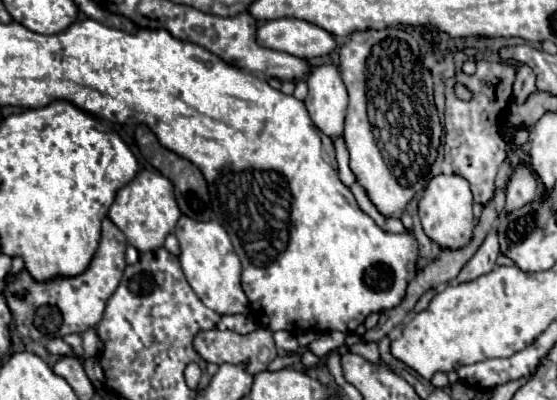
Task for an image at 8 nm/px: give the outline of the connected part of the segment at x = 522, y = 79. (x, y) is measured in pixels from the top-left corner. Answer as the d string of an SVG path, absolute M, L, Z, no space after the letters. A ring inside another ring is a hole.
M517 66L511 100L517 104L523 104L533 92L535 92L535 74L531 74L529 66Z

